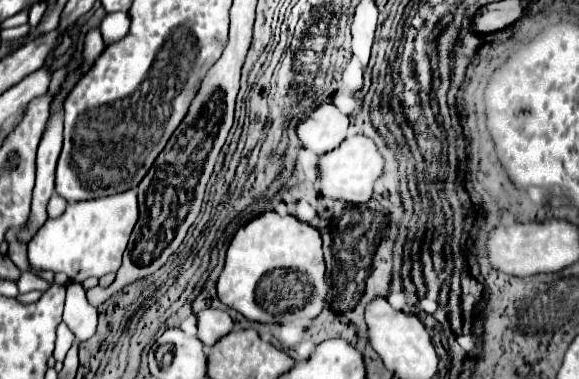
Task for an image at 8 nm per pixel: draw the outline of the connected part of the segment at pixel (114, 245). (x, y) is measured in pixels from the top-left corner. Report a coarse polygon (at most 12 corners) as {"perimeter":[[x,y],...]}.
{"perimeter":[[137,191],[67,211],[35,233],[19,293],[37,271],[83,283],[117,273],[139,219]]}

